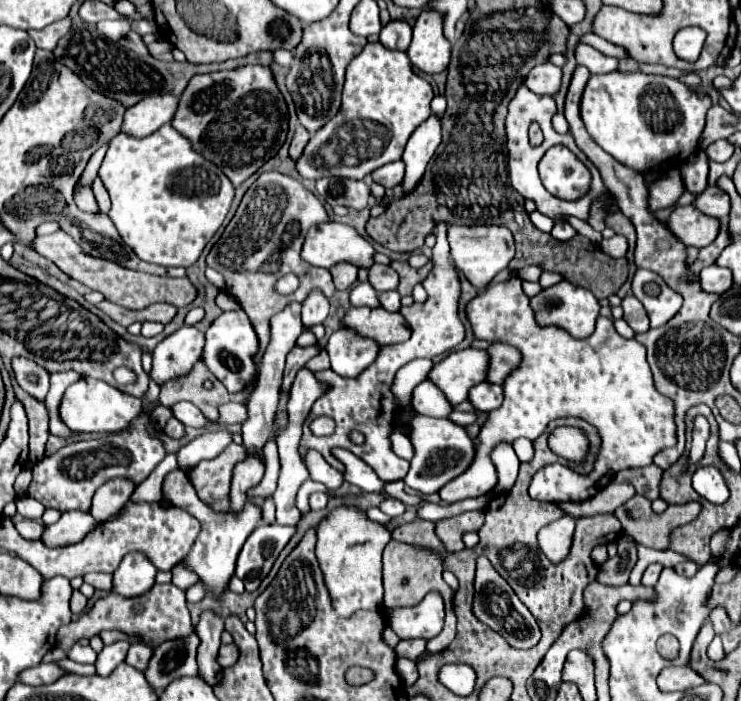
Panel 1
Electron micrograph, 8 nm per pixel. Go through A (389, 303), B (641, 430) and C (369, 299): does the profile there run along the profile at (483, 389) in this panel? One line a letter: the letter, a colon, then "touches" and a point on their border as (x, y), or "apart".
A: apart
B: touches (502, 401)
C: apart

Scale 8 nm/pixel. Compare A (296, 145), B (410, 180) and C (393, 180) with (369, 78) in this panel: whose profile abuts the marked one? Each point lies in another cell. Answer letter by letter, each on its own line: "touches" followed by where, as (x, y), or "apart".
A: touches (303, 147)
B: touches (412, 133)
C: touches (383, 165)

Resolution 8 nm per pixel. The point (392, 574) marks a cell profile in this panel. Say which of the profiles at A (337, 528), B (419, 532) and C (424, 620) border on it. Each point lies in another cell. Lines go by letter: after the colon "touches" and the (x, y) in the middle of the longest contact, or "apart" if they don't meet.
A: touches (382, 571)
B: touches (426, 547)
C: touches (418, 601)

